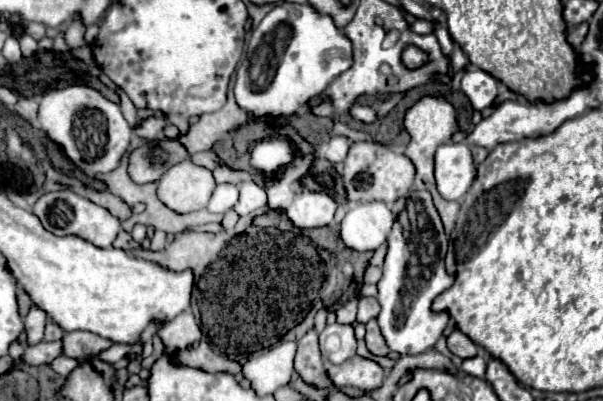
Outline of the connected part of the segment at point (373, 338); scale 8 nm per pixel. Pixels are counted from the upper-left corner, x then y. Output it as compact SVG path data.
M370 319L366 323L366 345L374 355L388 355L390 353L390 349L386 347L386 341L382 339L382 333L380 333L376 319Z

